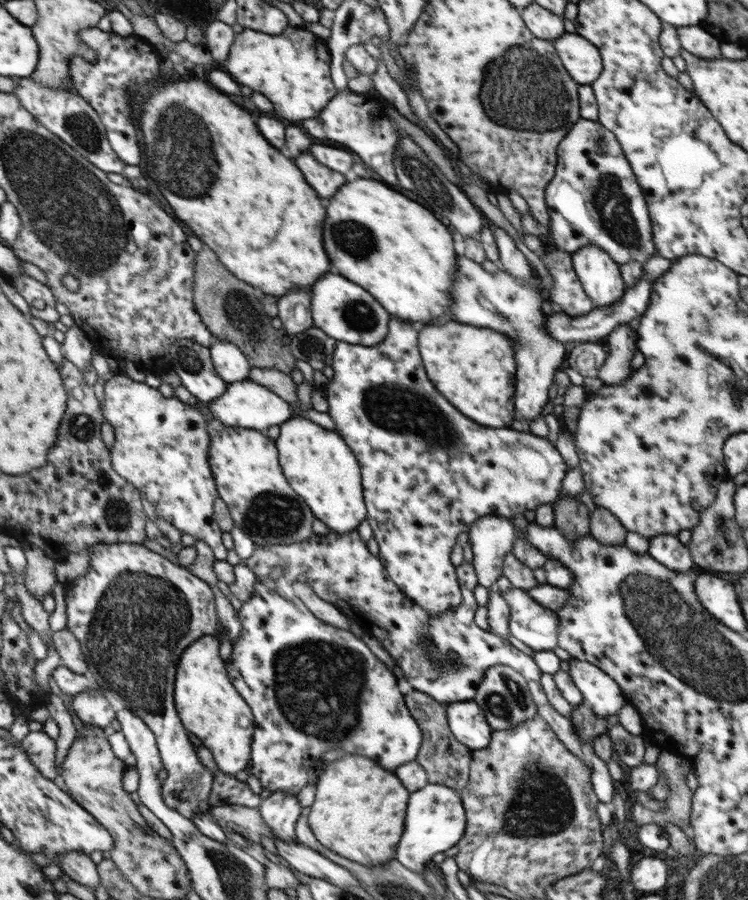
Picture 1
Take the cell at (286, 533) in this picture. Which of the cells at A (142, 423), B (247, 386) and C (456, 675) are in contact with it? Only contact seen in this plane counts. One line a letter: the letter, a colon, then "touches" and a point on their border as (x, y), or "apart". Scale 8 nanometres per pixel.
A: touches (207, 438)
B: touches (230, 426)
C: touches (283, 544)

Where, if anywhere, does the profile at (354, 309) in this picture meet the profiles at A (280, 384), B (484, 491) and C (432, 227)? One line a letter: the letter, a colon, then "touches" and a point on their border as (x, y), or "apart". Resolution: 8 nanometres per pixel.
A: apart
B: touches (369, 344)
C: touches (367, 292)

